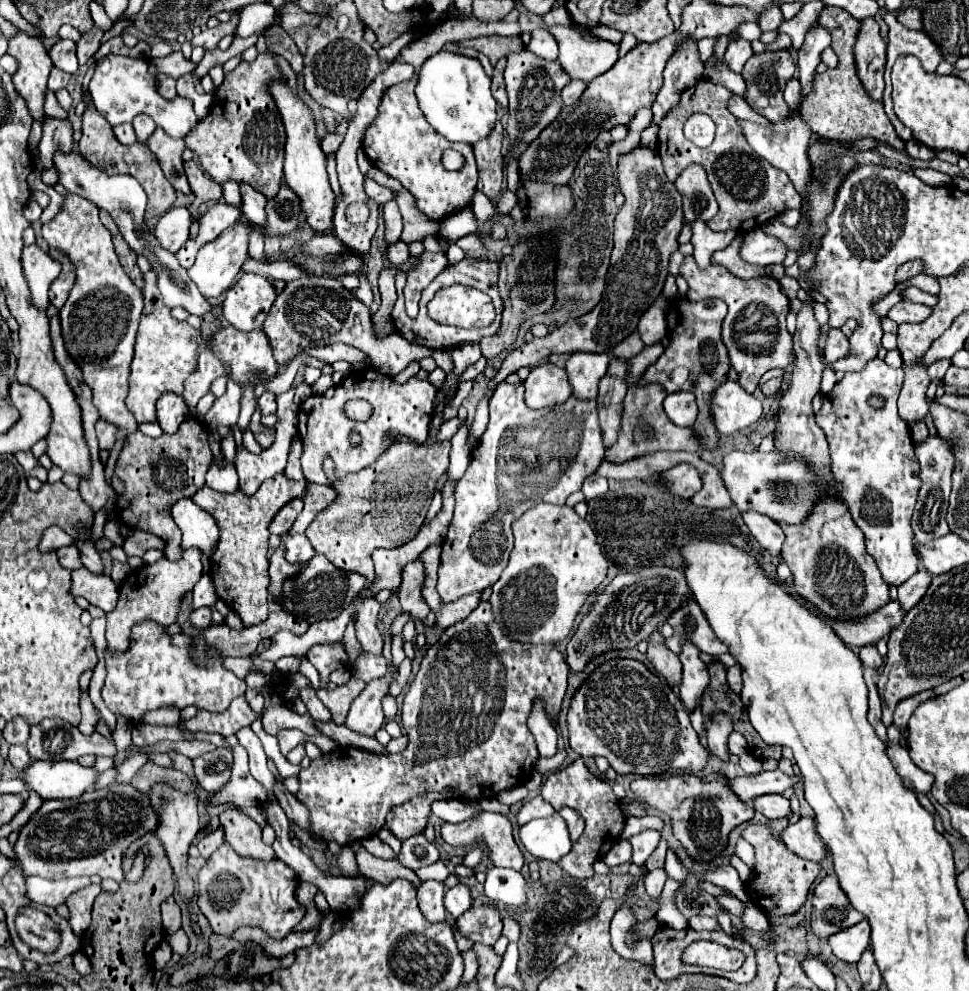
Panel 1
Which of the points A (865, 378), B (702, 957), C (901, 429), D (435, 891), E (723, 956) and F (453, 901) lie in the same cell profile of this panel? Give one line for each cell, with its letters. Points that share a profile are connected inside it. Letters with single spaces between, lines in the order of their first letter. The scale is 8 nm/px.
A C
B E
D
F

